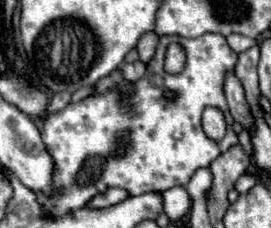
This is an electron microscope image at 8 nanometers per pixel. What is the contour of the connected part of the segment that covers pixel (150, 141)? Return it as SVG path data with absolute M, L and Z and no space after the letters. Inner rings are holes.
M203 34L199 38L181 38L181 36L161 36L159 46L151 62L147 64L147 72L143 78L133 82L131 96L125 96L117 90L109 90L105 94L87 96L81 102L71 102L63 110L53 112L41 130L43 142L55 160L55 184L63 188L59 196L39 196L39 204L43 204L45 212L69 212L71 208L83 208L95 194L105 192L111 186L125 188L131 196L145 192L165 192L173 186L187 186L197 168L209 166L219 154L223 154L231 144L237 144L237 134L233 132L233 116L229 114L225 96L223 96L223 76L227 70L233 70L237 64L237 54L229 48L225 36L219 34ZM171 42L179 42L185 50L185 68L179 74L167 74L163 70L163 60L167 46ZM171 90L175 94L173 100L165 98L165 92ZM207 106L215 106L225 114L227 134L221 142L209 140L201 128L201 114ZM119 140L125 140L123 152L119 152Z

